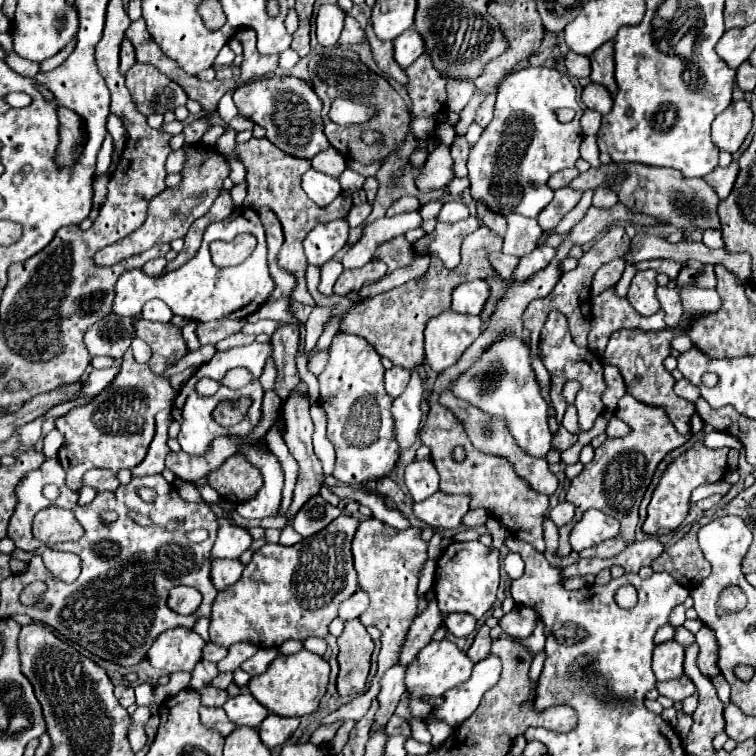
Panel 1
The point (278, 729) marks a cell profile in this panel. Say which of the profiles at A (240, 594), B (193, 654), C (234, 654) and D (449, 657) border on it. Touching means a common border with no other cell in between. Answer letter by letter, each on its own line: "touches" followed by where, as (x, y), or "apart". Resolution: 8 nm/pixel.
A: apart
B: apart
C: apart
D: apart

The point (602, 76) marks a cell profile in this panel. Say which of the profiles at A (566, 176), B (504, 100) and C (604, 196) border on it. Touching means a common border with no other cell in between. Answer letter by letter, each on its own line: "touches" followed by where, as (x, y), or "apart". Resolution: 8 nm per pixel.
A: apart
B: apart
C: apart

